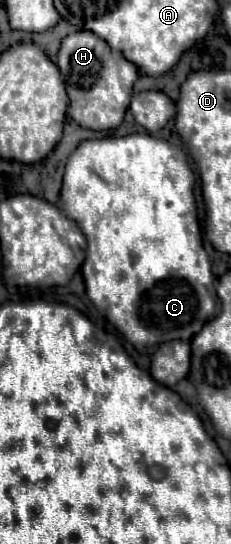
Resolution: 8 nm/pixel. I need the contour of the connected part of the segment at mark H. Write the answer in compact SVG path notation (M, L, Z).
M80 30L68 34L62 40L58 52L58 68L66 82L66 92L70 96L68 114L70 118L88 130L112 130L124 120L124 112L130 106L132 84L138 78L134 64L112 52L112 48L90 30Z

